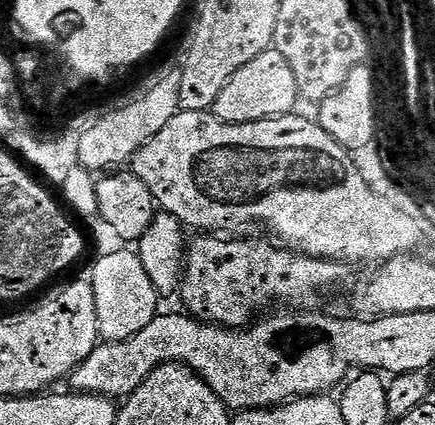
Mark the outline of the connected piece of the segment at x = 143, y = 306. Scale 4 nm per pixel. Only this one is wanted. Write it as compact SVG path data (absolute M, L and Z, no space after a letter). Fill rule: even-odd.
M121 248L118 252L109 252L101 256L93 264L91 275L93 294L95 296L95 318L97 319L97 335L102 341L126 340L143 326L148 326L159 314L157 300L159 293L151 286L151 278L147 278L147 270L143 270L141 259L136 251Z

